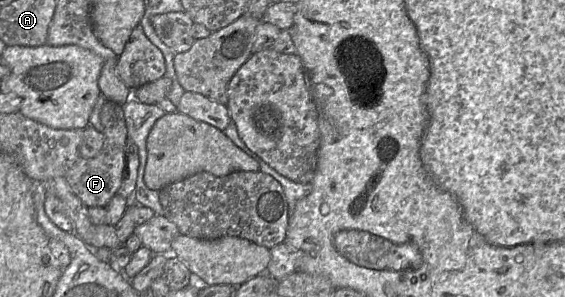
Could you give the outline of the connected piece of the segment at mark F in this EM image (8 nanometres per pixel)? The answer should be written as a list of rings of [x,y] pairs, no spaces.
[[[106,101],[100,113],[103,125],[104,145],[101,152],[89,159],[79,157],[64,176],[73,193],[88,208],[104,207],[119,192],[125,170],[125,146],[127,128],[123,108],[113,101]]]

